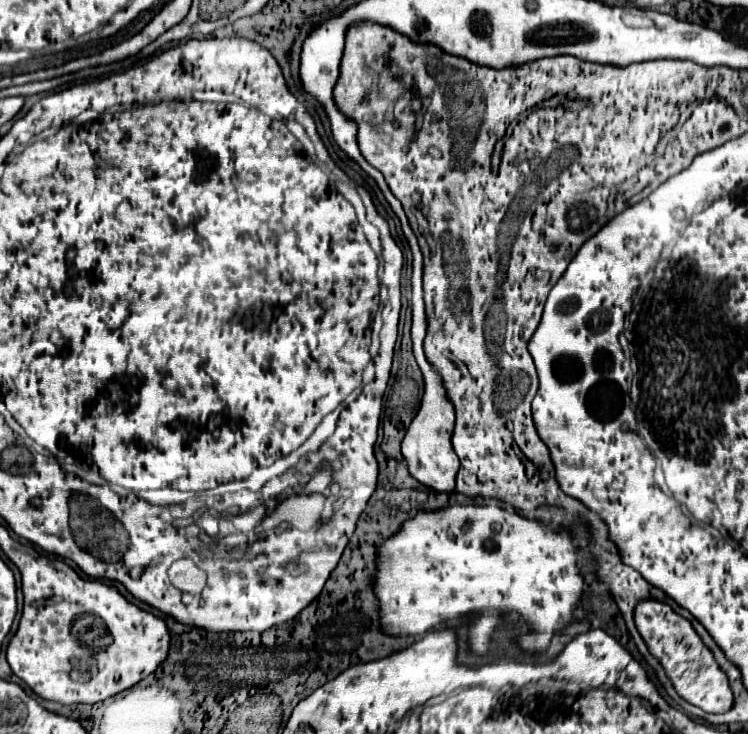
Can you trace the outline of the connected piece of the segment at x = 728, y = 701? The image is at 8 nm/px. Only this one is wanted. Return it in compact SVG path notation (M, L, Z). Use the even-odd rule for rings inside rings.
M646 600L640 602L634 610L634 620L638 626L638 632L642 634L648 650L652 656L656 656L666 670L666 676L674 684L676 692L690 704L702 708L704 712L722 714L730 710L732 706L732 690L728 686L726 674L716 666L716 660L712 658L712 652L702 642L702 638L696 634L692 624L678 616L668 604L658 600Z

